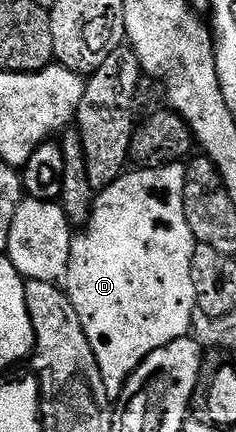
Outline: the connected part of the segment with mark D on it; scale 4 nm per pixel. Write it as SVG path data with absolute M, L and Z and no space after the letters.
M176 162L166 164L164 167L160 168L146 168L144 170L141 169L128 169L125 170L122 175L120 175L116 181L114 181L109 187L101 190L99 194L93 198L92 201L92 213L88 217L88 222L86 226L83 228L84 231L81 233L73 234L72 237L72 248L70 249L70 257L68 258L68 273L64 276L62 283L66 288L66 294L68 296L68 300L72 302L74 305L74 313L78 313L78 321L84 332L86 333L86 337L90 341L90 349L94 349L94 357L96 358L96 364L98 365L98 369L101 370L102 381L105 383L106 393L108 394L108 398L112 401L119 400L120 394L124 392L124 383L131 377L136 371L136 366L147 357L150 353L154 353L154 349L162 349L162 345L170 345L174 341L178 341L179 339L185 338L192 330L192 317L198 311L196 305L196 294L194 293L194 277L192 276L192 258L194 257L194 249L196 248L197 241L192 236L192 230L190 229L190 225L186 221L186 209L184 208L184 173L186 167L183 162Z

